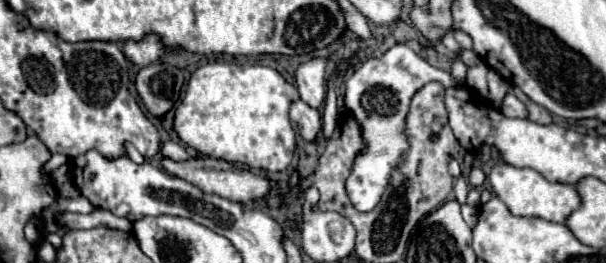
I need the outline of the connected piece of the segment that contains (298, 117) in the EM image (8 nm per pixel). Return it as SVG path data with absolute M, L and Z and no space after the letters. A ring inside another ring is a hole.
M302 99L290 105L290 119L298 125L304 141L314 141L320 135L320 127L322 127L320 113L312 109L308 103L304 103Z

